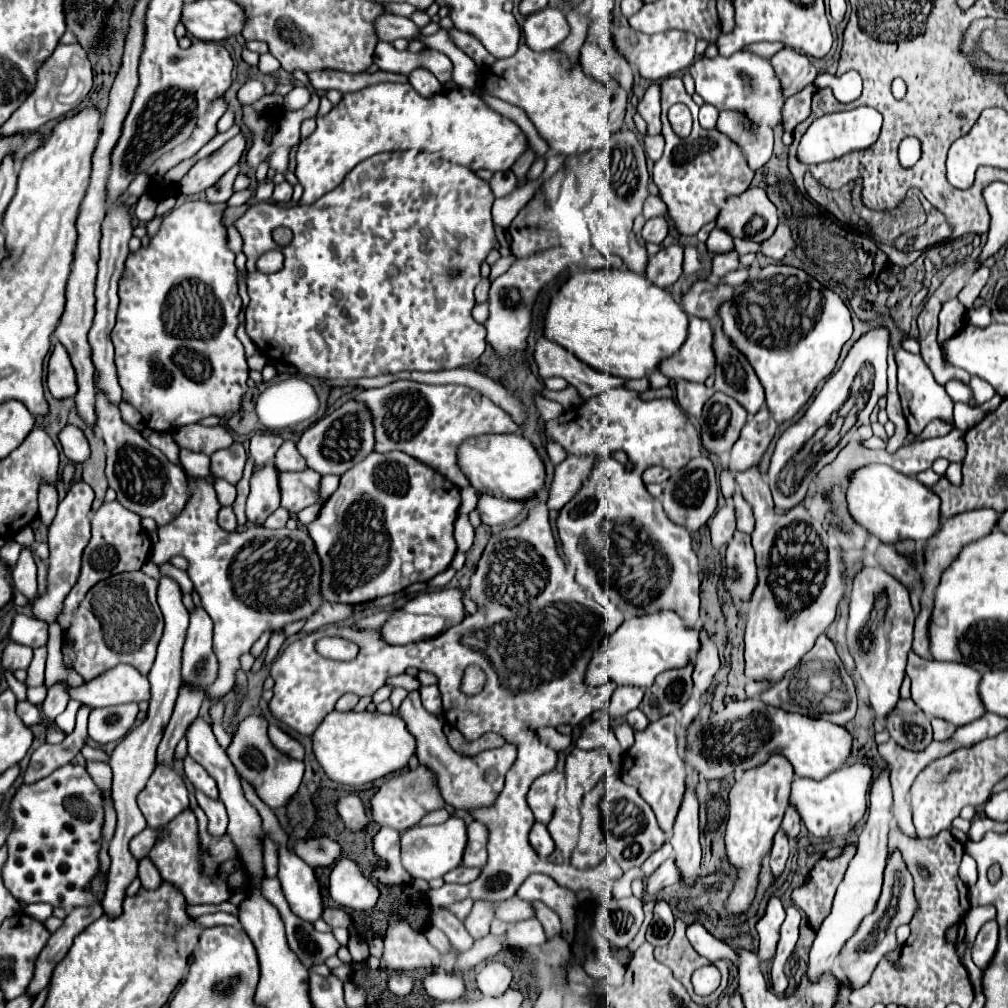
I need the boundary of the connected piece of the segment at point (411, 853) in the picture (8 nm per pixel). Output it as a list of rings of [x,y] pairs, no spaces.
[[[449,816],[449,820],[433,826],[413,826],[401,836],[401,856],[403,866],[413,878],[433,880],[451,872],[463,862],[463,852],[467,848],[467,822],[459,816]]]

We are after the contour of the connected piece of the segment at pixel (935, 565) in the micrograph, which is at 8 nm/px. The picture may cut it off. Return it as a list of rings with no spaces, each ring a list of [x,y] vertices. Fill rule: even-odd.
[[[981,508],[981,510],[971,510],[971,512],[963,512],[963,514],[957,514],[949,520],[943,522],[943,526],[939,528],[939,532],[927,540],[925,544],[925,564],[923,564],[923,592],[921,592],[921,614],[917,616],[915,620],[915,640],[913,640],[913,650],[923,656],[923,658],[929,658],[933,660],[929,648],[931,648],[931,642],[929,642],[929,636],[927,636],[927,630],[929,630],[929,622],[931,622],[931,612],[933,612],[933,598],[935,598],[935,590],[939,586],[939,580],[941,580],[941,572],[947,570],[947,566],[955,560],[955,556],[959,556],[959,552],[975,542],[975,540],[981,540],[983,536],[991,534],[995,530],[995,524],[999,522],[999,514],[993,510],[993,508]]]

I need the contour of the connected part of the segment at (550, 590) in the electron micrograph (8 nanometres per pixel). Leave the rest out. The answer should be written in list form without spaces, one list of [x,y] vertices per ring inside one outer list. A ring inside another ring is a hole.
[[[539,502],[531,510],[529,518],[525,522],[521,522],[519,526],[505,528],[505,530],[491,536],[491,540],[489,540],[489,544],[479,560],[479,566],[477,566],[475,574],[471,576],[469,596],[471,596],[471,600],[475,600],[479,604],[479,612],[475,616],[467,616],[461,624],[449,628],[447,632],[443,632],[435,638],[423,640],[423,642],[415,642],[415,644],[407,644],[407,646],[391,646],[391,644],[385,644],[379,630],[359,630],[355,626],[335,626],[335,624],[293,640],[283,650],[279,660],[275,660],[271,664],[271,678],[275,680],[275,686],[273,686],[275,696],[269,702],[269,710],[273,712],[275,718],[279,718],[287,726],[295,728],[299,734],[311,736],[315,732],[315,728],[321,724],[321,720],[325,720],[325,716],[335,708],[335,702],[343,694],[353,692],[357,696],[371,696],[385,684],[385,680],[389,676],[403,674],[405,668],[417,668],[417,670],[425,670],[425,672],[435,674],[437,680],[441,682],[445,720],[453,722],[453,726],[463,734],[463,738],[467,742],[479,738],[483,732],[497,732],[509,744],[517,746],[517,760],[505,776],[505,786],[503,786],[503,792],[499,794],[499,800],[495,800],[495,804],[491,808],[475,808],[475,812],[471,812],[471,816],[475,820],[485,822],[491,828],[491,836],[489,836],[489,844],[487,844],[487,850],[489,850],[487,866],[481,870],[479,878],[473,880],[471,884],[465,884],[465,886],[443,884],[439,890],[429,890],[427,896],[429,896],[431,904],[449,906],[449,904],[461,902],[465,898],[491,900],[491,902],[507,900],[507,898],[515,896],[517,888],[523,884],[523,880],[535,872],[551,876],[559,886],[569,888],[573,892],[589,890],[593,894],[601,894],[607,888],[607,878],[605,878],[605,872],[601,866],[591,868],[591,870],[579,870],[579,868],[565,866],[565,864],[553,864],[553,862],[541,858],[537,852],[533,852],[527,836],[529,836],[531,826],[535,824],[535,816],[533,816],[525,796],[527,796],[533,780],[545,772],[551,772],[558,760],[557,752],[553,751],[553,748],[549,748],[545,742],[541,742],[539,728],[557,728],[559,724],[575,726],[575,724],[581,724],[591,714],[592,720],[595,721],[598,720],[599,708],[605,710],[609,706],[615,684],[603,684],[603,686],[589,688],[589,684],[583,684],[583,672],[587,672],[587,664],[589,664],[591,656],[595,656],[595,648],[599,648],[599,644],[603,642],[603,636],[609,636],[611,632],[615,632],[615,628],[619,628],[619,624],[623,624],[623,612],[615,604],[609,604],[609,606],[599,604],[597,600],[593,600],[591,594],[587,594],[585,588],[581,588],[577,584],[571,568],[557,552],[557,542],[553,538],[553,530],[549,524],[549,510],[547,510],[545,502]],[[517,588],[543,588],[543,590],[537,596],[529,598],[527,604],[517,604]],[[319,636],[341,636],[341,638],[353,640],[359,644],[359,656],[355,660],[349,660],[349,662],[325,660],[315,652],[315,642],[319,640]],[[469,664],[481,666],[483,672],[487,674],[485,690],[479,696],[471,696],[471,698],[461,694],[461,690],[457,688],[457,680],[461,680],[463,670]]]

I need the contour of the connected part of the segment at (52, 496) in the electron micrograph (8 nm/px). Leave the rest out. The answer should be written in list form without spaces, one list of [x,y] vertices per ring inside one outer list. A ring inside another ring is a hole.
[[[41,482],[41,486],[39,486],[39,518],[41,518],[41,522],[51,524],[55,510],[57,510],[57,502],[59,502],[57,488],[53,484]]]

